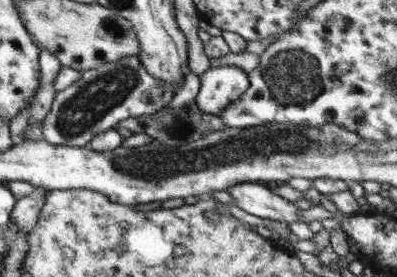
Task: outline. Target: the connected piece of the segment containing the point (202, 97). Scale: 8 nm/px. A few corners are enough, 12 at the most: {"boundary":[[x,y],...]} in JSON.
{"boundary":[[234,65],[210,66],[198,76],[194,103],[219,116],[248,87]]}

